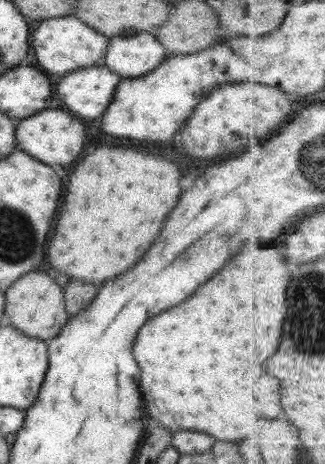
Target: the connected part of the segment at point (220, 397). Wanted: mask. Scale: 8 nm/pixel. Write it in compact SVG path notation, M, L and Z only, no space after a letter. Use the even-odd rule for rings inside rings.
M260 248L260 250L242 250L238 252L236 256L232 256L224 268L220 272L216 272L210 280L206 280L202 286L198 286L190 298L182 300L178 306L174 308L168 308L160 314L156 314L154 318L150 318L146 324L140 326L138 330L138 336L132 344L132 354L134 354L134 360L138 364L138 386L140 386L140 392L142 392L142 400L144 400L144 408L146 408L146 414L158 422L162 428L168 428L170 432L176 432L176 430L194 430L194 432L204 432L204 434L210 434L212 438L216 440L224 440L234 442L234 440L240 441L240 438L244 436L250 436L250 422L256 422L256 436L258 436L258 422L264 420L264 418L282 418L284 410L282 410L282 404L280 404L280 378L272 376L270 372L266 372L262 368L262 364L278 350L280 346L280 338L282 338L282 324L284 324L284 318L288 314L286 310L286 288L288 288L288 282L290 282L290 268L286 266L286 260L284 256L276 250L276 248Z

